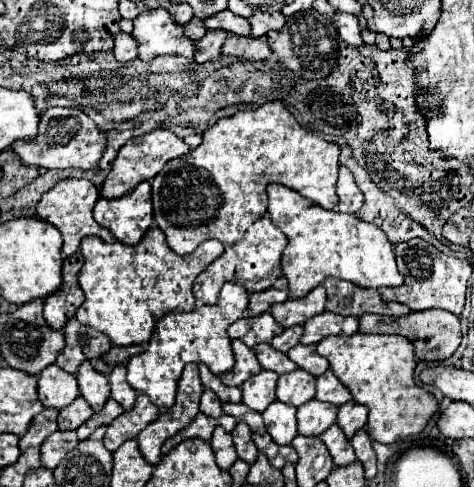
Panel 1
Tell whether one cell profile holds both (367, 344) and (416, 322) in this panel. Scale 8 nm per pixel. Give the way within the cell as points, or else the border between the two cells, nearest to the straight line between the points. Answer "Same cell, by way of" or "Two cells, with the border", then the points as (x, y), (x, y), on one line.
Two cells, with the border (359, 332), (365, 334), (403, 335), (404, 337), (407, 337), (411, 341), (411, 344), (414, 346), (415, 356), (418, 360)

